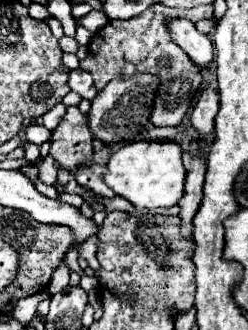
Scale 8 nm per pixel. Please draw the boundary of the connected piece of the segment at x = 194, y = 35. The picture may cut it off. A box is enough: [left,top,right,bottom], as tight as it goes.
[166,19,214,67]

